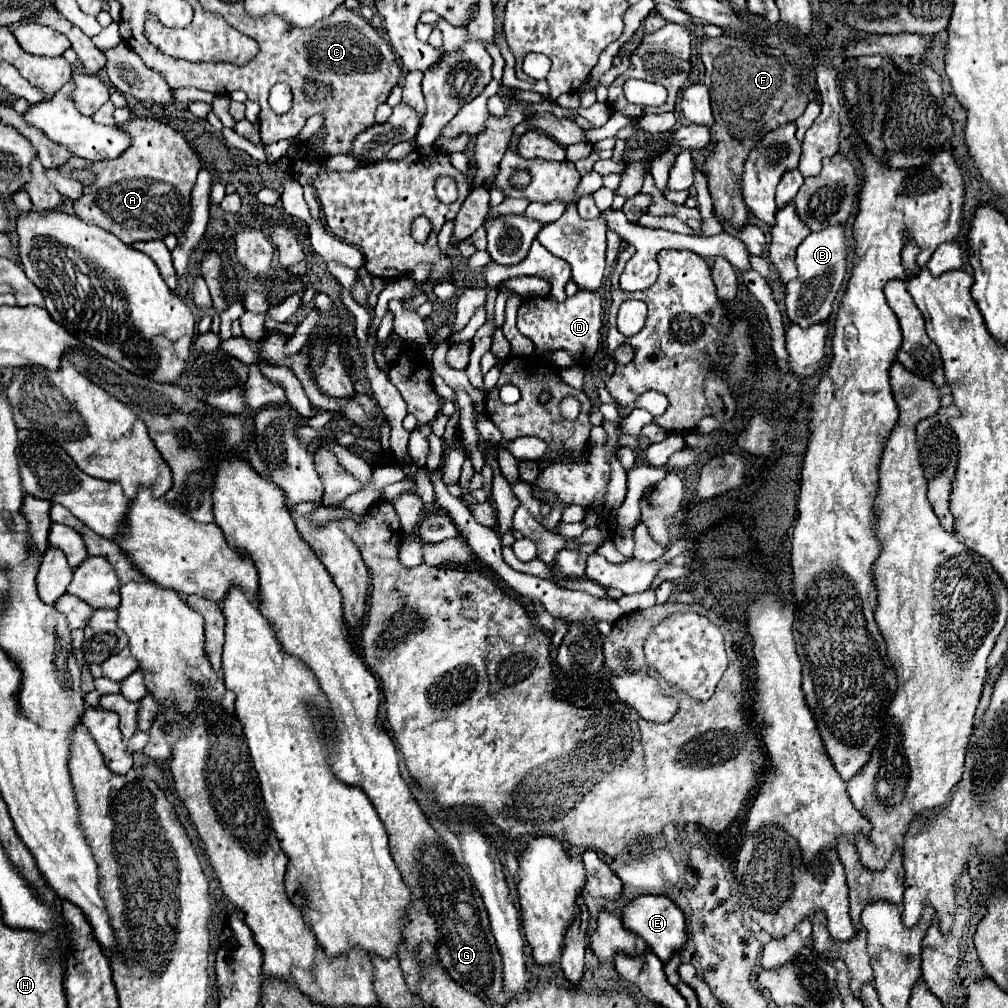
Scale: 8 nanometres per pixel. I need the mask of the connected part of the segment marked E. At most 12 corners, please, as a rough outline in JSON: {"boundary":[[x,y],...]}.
{"boundary":[[638,896],[622,912],[666,964],[686,946],[684,914],[664,896]]}

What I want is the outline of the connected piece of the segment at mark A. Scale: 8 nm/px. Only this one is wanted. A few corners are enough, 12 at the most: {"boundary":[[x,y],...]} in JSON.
{"boundary":[[134,116],[118,158],[94,174],[76,216],[124,244],[190,224],[200,158],[180,132]]}

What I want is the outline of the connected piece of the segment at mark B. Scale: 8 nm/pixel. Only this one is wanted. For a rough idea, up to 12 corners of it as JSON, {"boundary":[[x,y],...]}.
{"boundary":[[846,224],[806,236],[786,312],[806,328],[828,318],[852,248]]}

